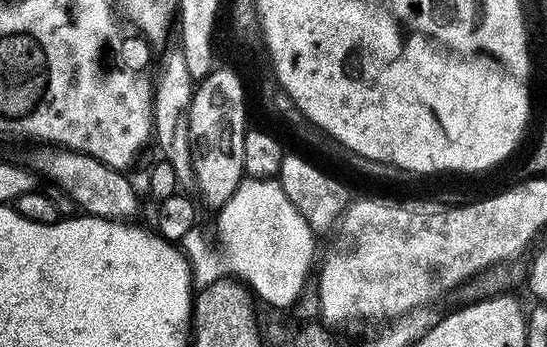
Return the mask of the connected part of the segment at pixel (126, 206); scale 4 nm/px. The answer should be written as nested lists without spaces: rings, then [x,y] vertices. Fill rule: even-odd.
[[[43,146],[34,155],[32,167],[39,176],[51,179],[62,186],[66,195],[71,195],[79,203],[81,210],[88,215],[98,215],[102,219],[129,220],[138,211],[138,191],[130,184],[129,174],[119,168],[109,167],[96,157],[79,151],[68,151],[65,147]]]

